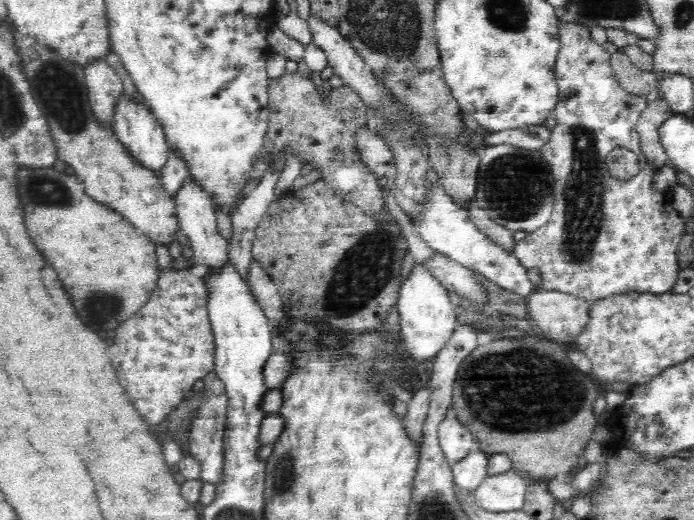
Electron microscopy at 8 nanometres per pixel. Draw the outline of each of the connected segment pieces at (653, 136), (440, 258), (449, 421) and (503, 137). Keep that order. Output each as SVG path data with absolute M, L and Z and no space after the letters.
M661 90L659 97L646 105L636 123L639 145L646 160L653 167L659 168L669 163L658 130L670 116L674 115L675 113L668 106Z
M432 254L426 258L421 266L425 272L432 274L434 281L438 281L447 292L454 292L460 298L474 299L481 305L486 298L486 291L476 283L472 273L463 264L442 254Z
M443 418L438 427L439 445L448 466L454 466L476 448L473 434L458 418Z
M547 124L526 125L508 130L493 132L486 138L486 146L509 144L516 148L539 151L549 139L549 127Z

